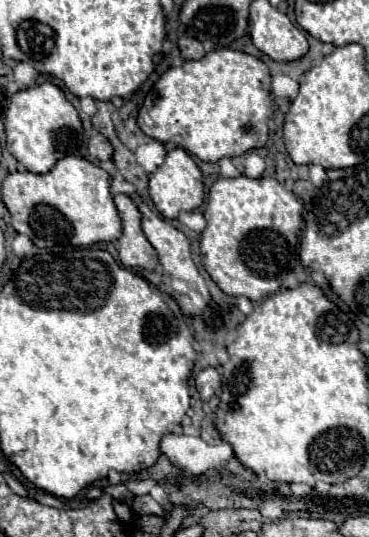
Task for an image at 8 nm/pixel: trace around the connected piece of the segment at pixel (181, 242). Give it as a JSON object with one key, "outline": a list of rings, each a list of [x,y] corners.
{"outline":[[[134,196],[134,202],[140,206],[140,212],[142,212],[142,230],[144,230],[146,238],[148,238],[148,242],[156,248],[162,270],[166,274],[162,278],[164,292],[168,292],[172,298],[176,298],[176,302],[182,306],[184,316],[190,316],[190,318],[202,316],[206,312],[208,304],[210,304],[210,292],[206,288],[206,282],[204,282],[202,274],[198,272],[196,264],[190,258],[190,242],[188,242],[188,238],[180,230],[176,230],[172,224],[158,218],[140,198]]]}

